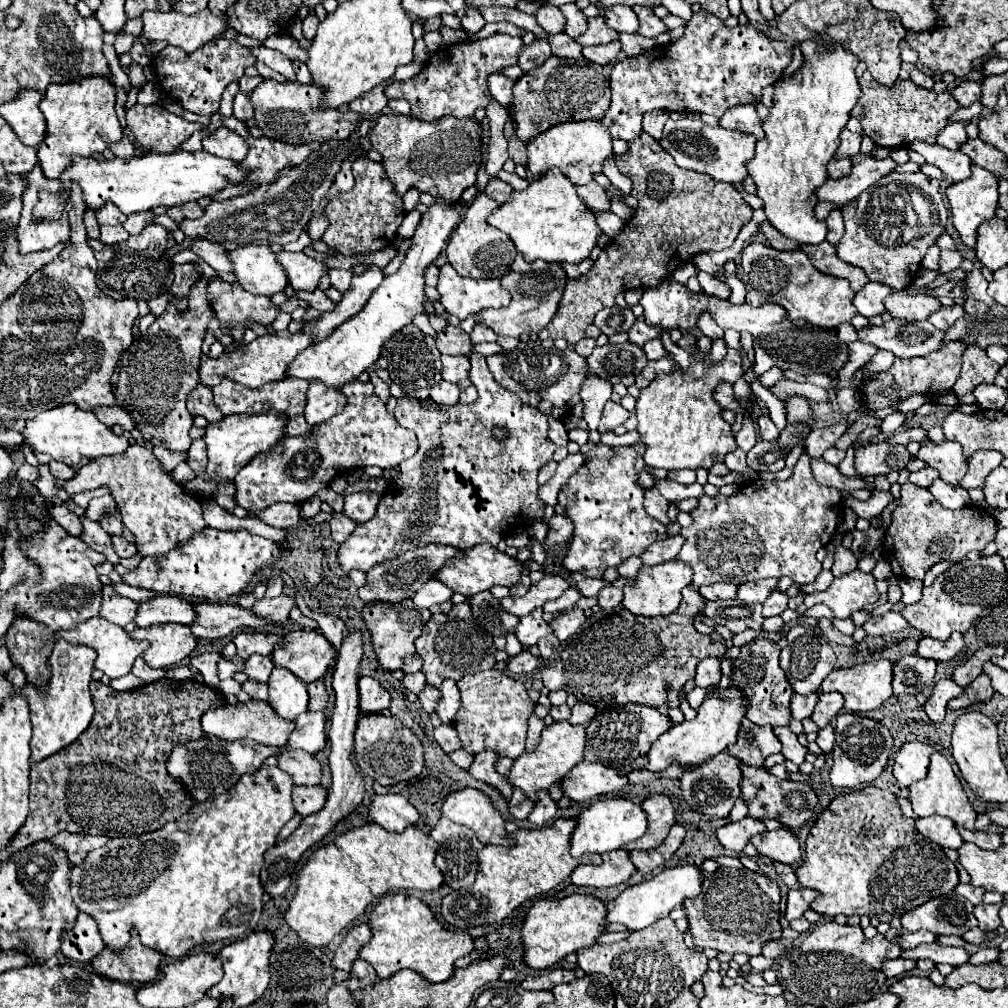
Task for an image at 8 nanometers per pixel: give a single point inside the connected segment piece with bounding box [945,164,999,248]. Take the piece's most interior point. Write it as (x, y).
(973, 201)

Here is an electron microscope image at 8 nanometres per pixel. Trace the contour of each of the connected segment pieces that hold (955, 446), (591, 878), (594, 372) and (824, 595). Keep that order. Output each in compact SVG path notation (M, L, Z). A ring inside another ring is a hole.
M927 438L921 442L917 458L927 466L935 466L939 476L949 484L959 484L959 480L967 472L967 458L963 456L959 442L933 442Z
M619 848L603 854L601 866L577 866L569 876L569 882L573 886L607 888L629 880L633 872L635 872L635 866L629 860L629 852Z
M605 344L597 346L591 356L587 356L587 376L599 376L611 384L631 386L635 376L645 368L647 358L643 348L625 344Z
M859 568L837 576L825 592L807 594L803 604L809 608L813 604L825 602L835 618L849 618L855 610L861 610L867 604L879 600L879 592L875 588L875 578L871 574L861 572Z

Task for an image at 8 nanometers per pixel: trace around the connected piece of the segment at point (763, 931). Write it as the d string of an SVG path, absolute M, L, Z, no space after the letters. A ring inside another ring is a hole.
M719 866L713 876L703 878L703 896L687 900L683 904L689 920L689 932L697 950L713 948L719 952L745 952L749 956L761 954L767 940L781 938L779 924L779 886L759 872L747 868L725 868Z

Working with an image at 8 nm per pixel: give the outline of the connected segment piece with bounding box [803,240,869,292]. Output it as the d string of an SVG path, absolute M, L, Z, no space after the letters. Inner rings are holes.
M823 240L823 244L807 244L807 248L803 248L803 252L809 256L811 264L813 264L819 272L849 280L853 292L859 292L859 290L869 282L863 270L859 270L859 268L855 268L855 266L851 266L851 264L841 262L841 260L837 258L837 254L835 254L835 246L829 244L827 240Z

